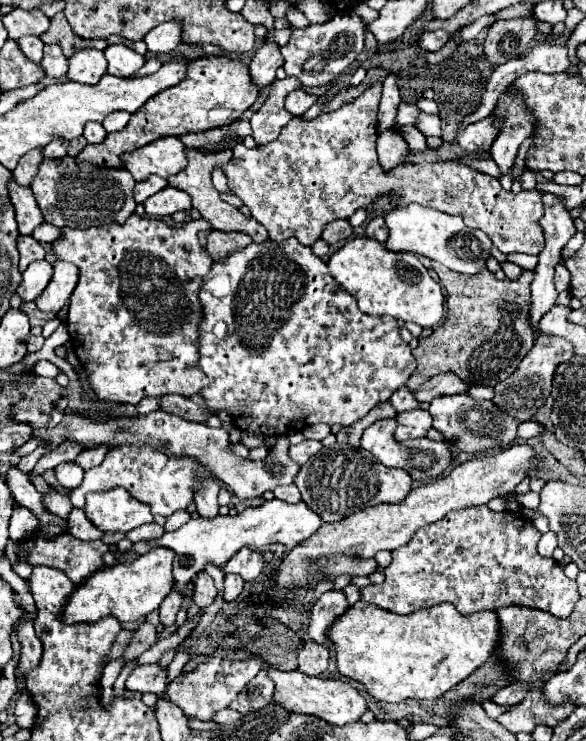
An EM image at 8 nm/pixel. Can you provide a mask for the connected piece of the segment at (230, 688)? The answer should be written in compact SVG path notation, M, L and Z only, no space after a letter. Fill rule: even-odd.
M208 656L202 664L196 666L196 670L176 676L168 688L166 696L170 696L182 710L186 718L196 718L204 722L212 722L218 710L224 710L230 706L230 702L240 694L240 690L262 670L264 660L258 656L250 656L246 660L230 660L220 656Z

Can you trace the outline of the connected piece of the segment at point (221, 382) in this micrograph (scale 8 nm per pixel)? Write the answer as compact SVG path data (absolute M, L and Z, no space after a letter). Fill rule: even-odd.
M268 240L264 244L250 244L248 248L244 248L240 252L232 252L232 256L228 256L228 260L214 262L212 270L208 272L208 276L204 278L204 284L200 288L200 302L204 304L204 322L200 324L202 330L200 330L200 344L198 344L198 350L200 350L198 366L212 380L212 384L208 388L204 388L202 396L206 398L208 408L212 408L212 410L226 408L234 416L236 426L250 434L280 436L280 434L288 434L292 430L302 430L304 426L318 424L318 422L324 422L328 426L332 426L332 424L350 426L356 420L364 418L376 404L386 402L394 390L398 390L400 386L406 384L406 380L412 376L412 372L416 368L412 350L400 338L396 320L392 316L372 318L372 316L360 312L356 298L352 294L348 294L342 286L338 286L336 280L330 276L328 266L318 256L314 256L314 252L308 246L302 246L298 240L286 240L286 242ZM220 320L224 320L228 324L228 336L224 340L218 340L212 334L212 326Z

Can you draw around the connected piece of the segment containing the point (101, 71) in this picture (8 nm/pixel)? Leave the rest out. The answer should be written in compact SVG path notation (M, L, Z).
M80 50L68 58L68 78L78 84L96 84L106 74L106 58L102 50Z

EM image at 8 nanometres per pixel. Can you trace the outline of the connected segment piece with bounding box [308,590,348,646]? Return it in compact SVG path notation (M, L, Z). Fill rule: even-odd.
M330 590L320 596L320 600L312 606L310 610L310 626L308 626L308 636L310 640L330 646L332 642L328 640L330 626L334 624L336 618L340 618L348 610L348 602L342 592Z

